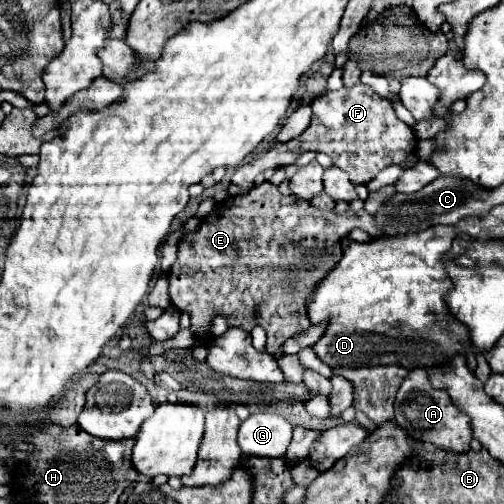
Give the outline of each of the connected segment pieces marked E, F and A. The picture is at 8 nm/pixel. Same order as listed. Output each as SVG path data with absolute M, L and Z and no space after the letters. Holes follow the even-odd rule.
M270 182L254 186L248 194L230 196L224 202L218 202L214 208L218 210L210 212L202 220L200 228L196 232L188 232L179 243L178 260L168 273L170 300L176 310L190 314L192 332L196 338L210 338L210 320L216 314L226 314L234 322L230 326L244 328L246 332L256 324L262 324L268 334L268 352L276 352L280 346L270 344L284 342L292 334L298 334L310 326L310 320L304 316L308 296L306 290L338 264L340 240L346 238L352 228L358 228L358 212L346 210L344 214L336 214L334 210L316 210L308 200L300 200L294 194L280 194L278 186ZM294 268L298 270L298 276L288 276L288 272ZM256 306L260 308L260 320L254 318Z
M356 84L354 88L340 88L336 92L324 92L312 100L312 122L298 138L288 142L276 142L258 164L262 170L280 168L296 162L302 152L314 150L328 154L334 164L348 172L354 184L366 184L376 178L378 172L392 164L404 164L418 148L418 138L410 126L398 120L392 104L378 96L370 86Z
M412 368L404 382L398 388L396 394L396 424L404 428L412 438L418 438L422 442L430 442L438 448L452 450L452 452L468 452L470 450L470 440L472 440L472 424L470 418L454 406L452 398L444 388L434 388L430 382L430 374L426 368Z

